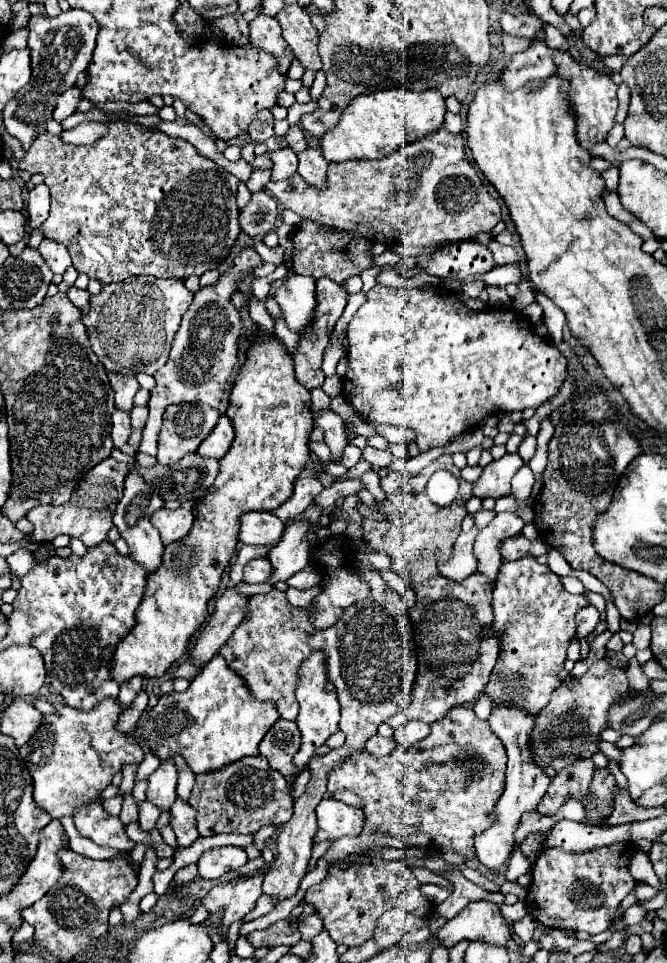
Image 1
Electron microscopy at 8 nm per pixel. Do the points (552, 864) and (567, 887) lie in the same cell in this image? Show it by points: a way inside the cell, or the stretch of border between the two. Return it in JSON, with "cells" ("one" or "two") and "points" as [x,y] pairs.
{"cells":"one","points":[[567,871]]}

